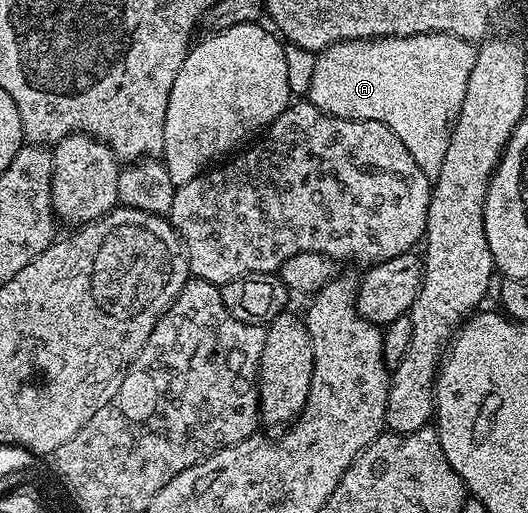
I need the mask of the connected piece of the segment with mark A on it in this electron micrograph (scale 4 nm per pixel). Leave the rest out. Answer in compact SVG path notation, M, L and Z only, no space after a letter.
M391 35L388 39L332 43L315 58L308 99L338 119L367 119L388 125L432 181L444 165L450 129L460 113L477 56L478 47L456 35Z

